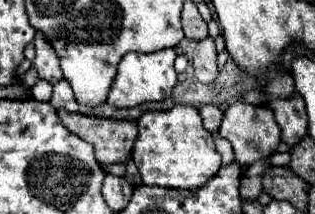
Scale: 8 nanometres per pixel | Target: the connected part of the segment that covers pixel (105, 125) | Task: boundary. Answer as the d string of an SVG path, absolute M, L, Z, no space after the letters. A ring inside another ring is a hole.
M57 109L61 123L95 147L95 157L101 165L125 163L137 137L137 123L129 119L99 119L83 113Z

